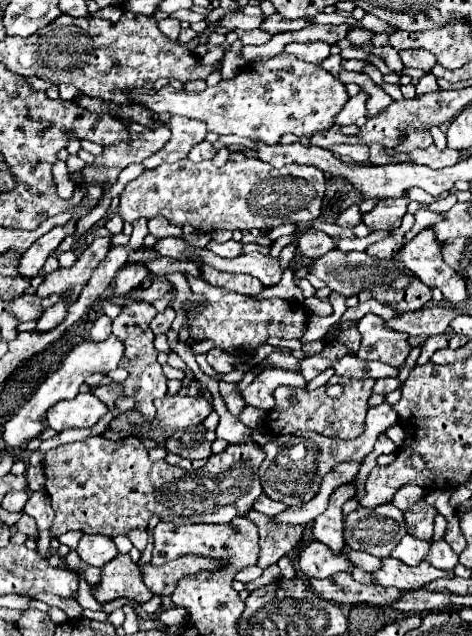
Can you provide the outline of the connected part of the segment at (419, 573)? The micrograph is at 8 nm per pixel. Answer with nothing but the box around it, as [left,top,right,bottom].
[371,557,451,591]

